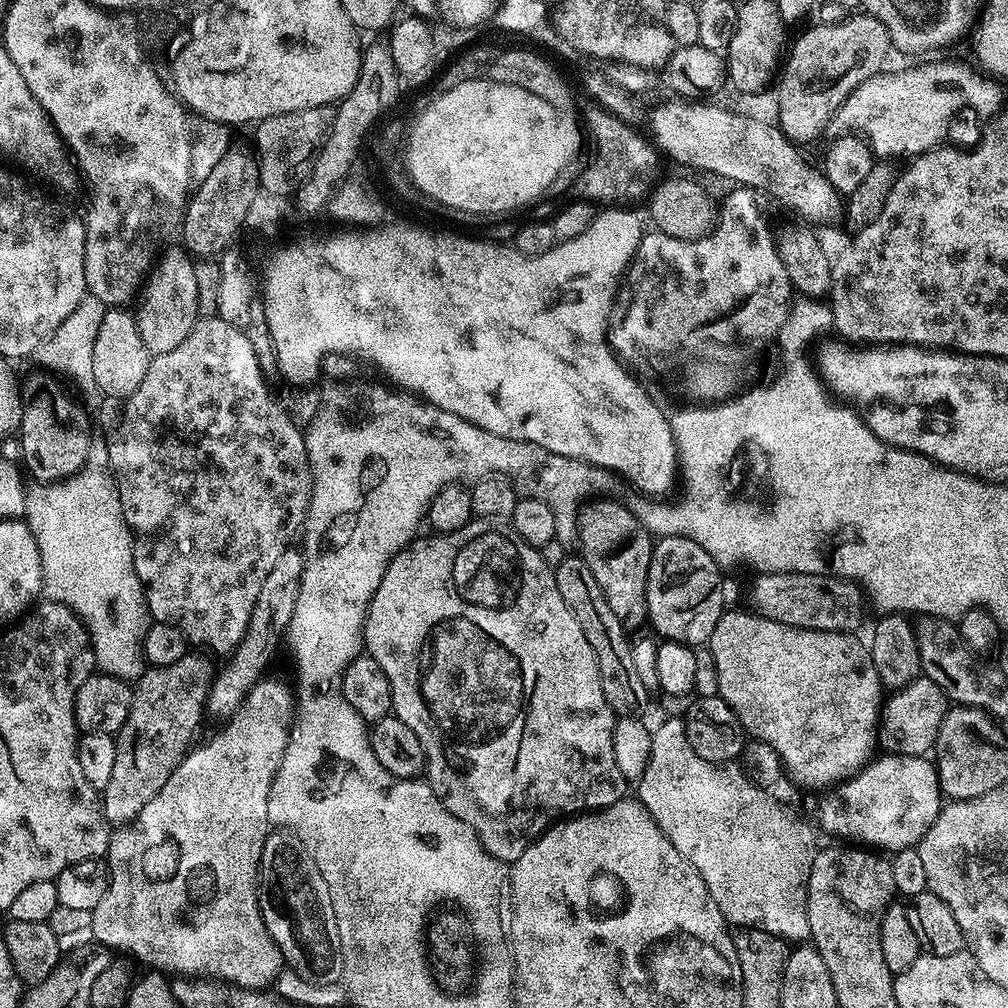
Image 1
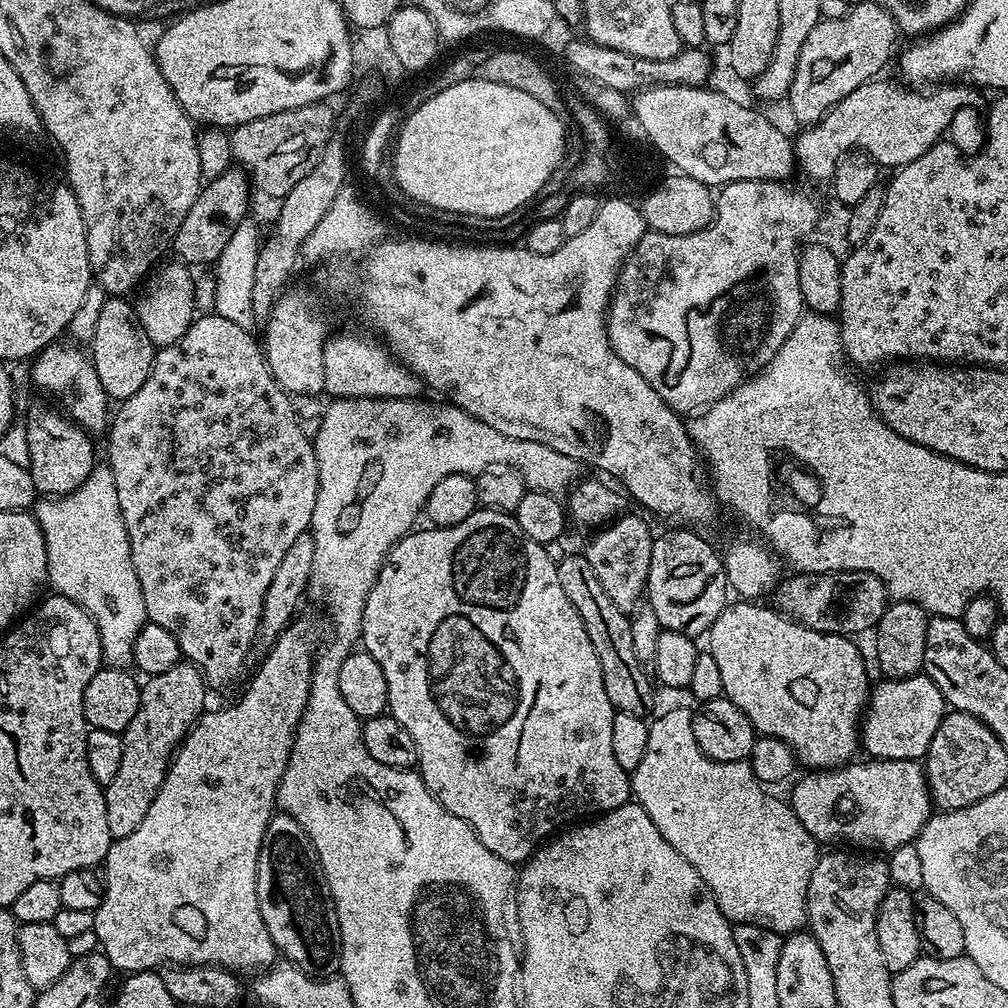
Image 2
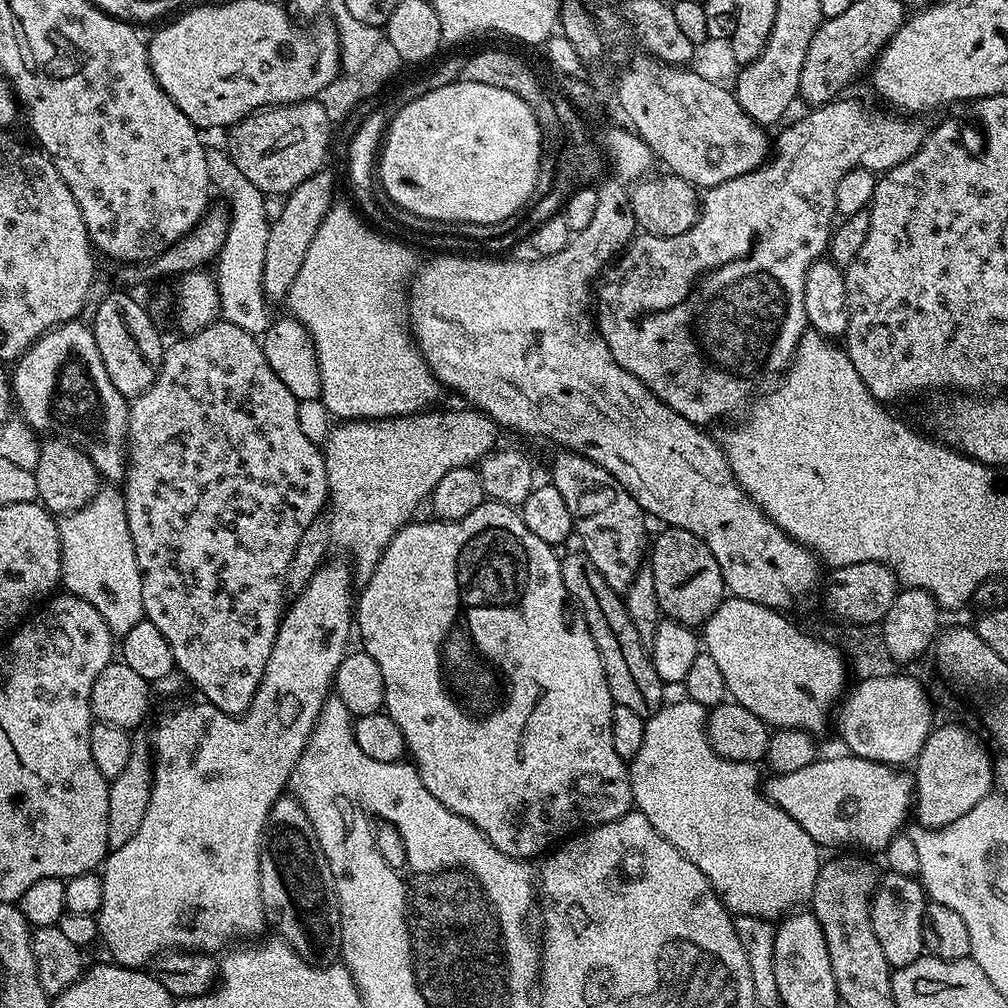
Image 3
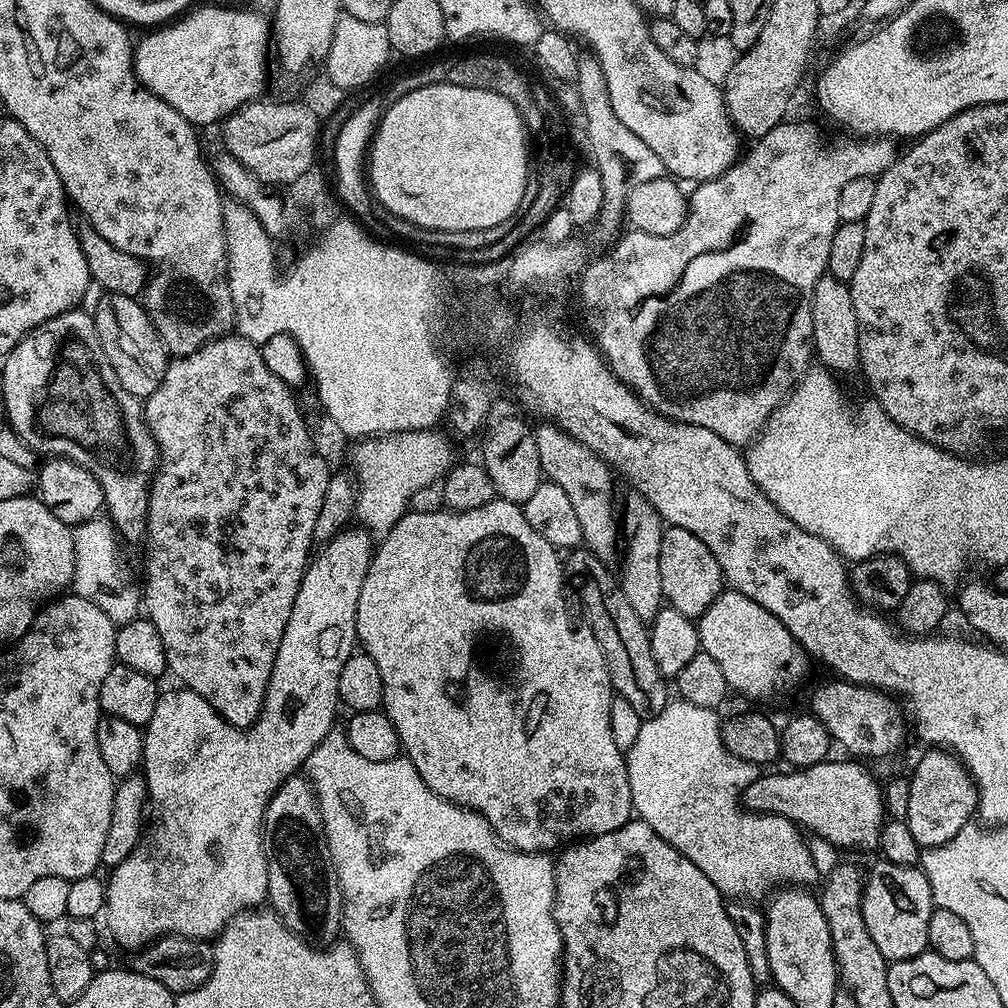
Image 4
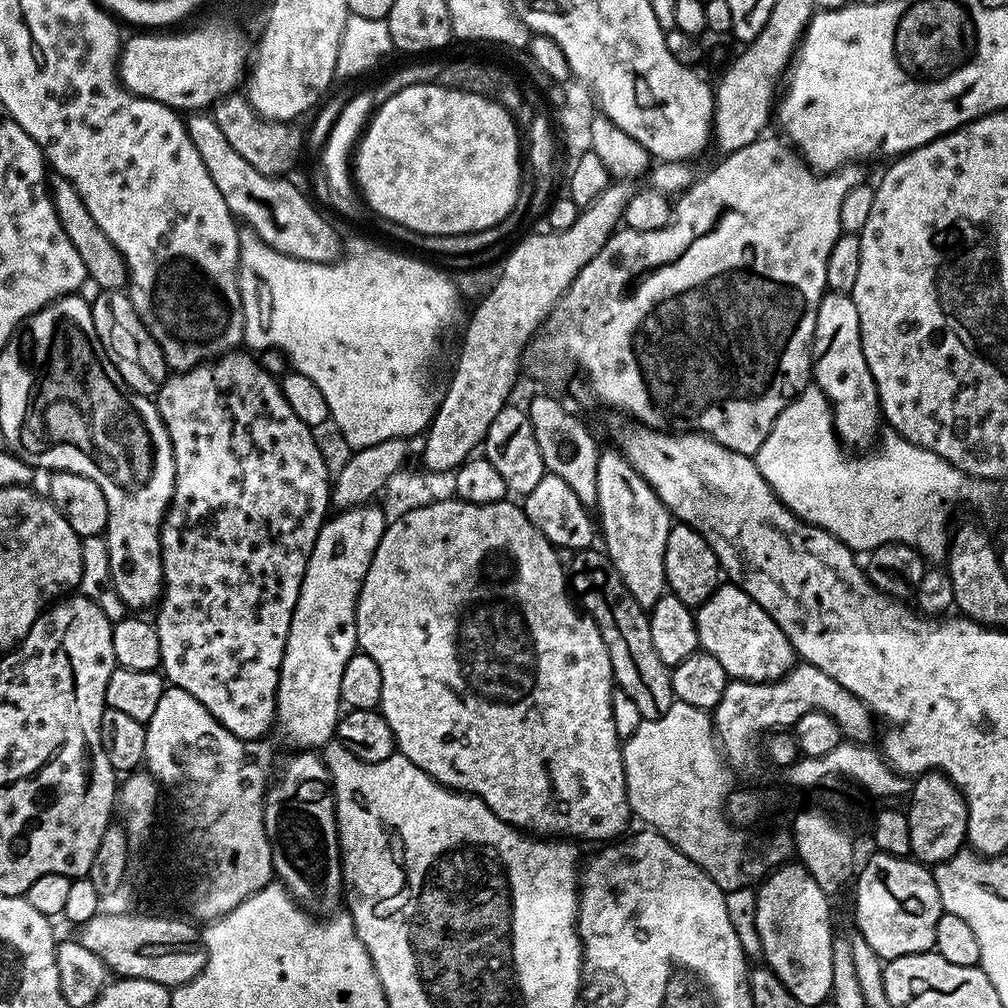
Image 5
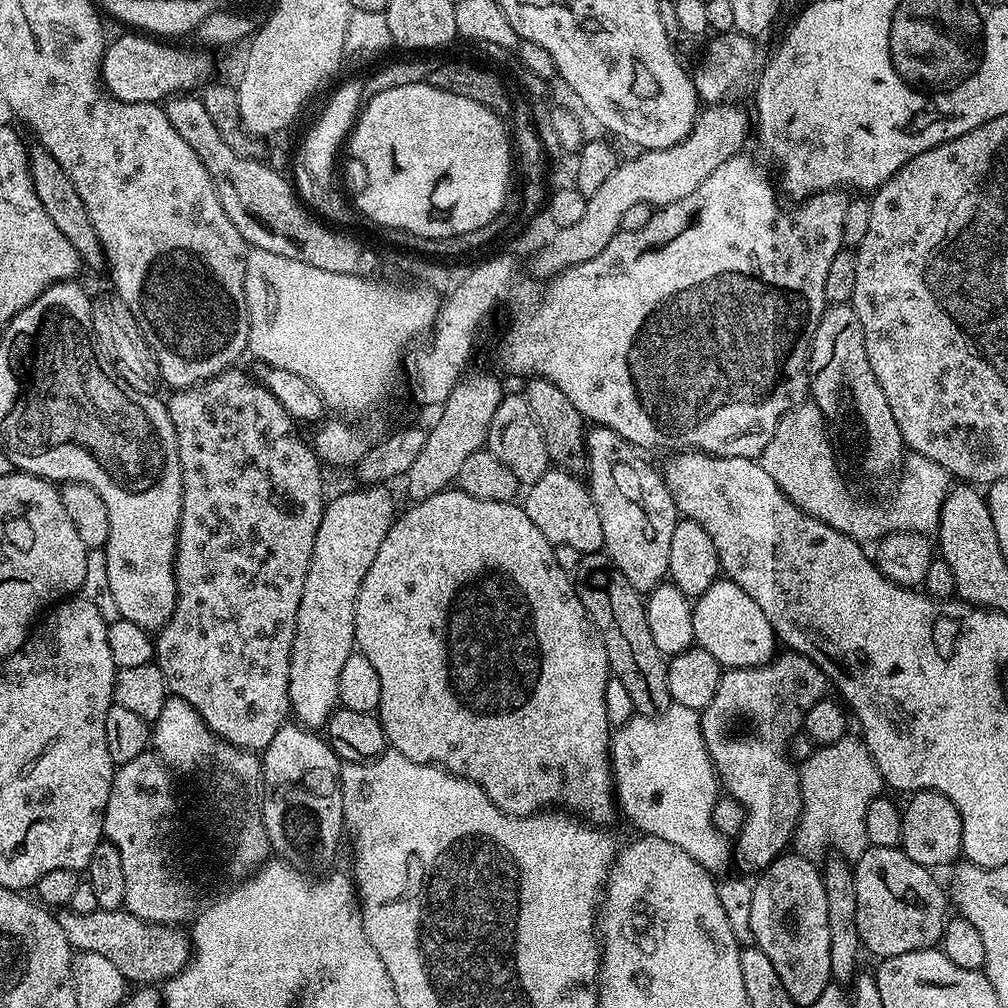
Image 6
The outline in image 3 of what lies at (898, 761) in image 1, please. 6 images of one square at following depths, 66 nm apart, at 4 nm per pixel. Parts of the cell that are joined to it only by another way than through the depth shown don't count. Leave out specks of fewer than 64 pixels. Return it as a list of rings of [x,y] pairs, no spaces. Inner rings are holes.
[[[843,755],[817,758],[814,763],[794,770],[794,774],[769,775],[769,780],[767,777],[763,781],[762,791],[786,810],[819,847],[858,845],[882,850],[901,833],[907,816],[909,819],[915,793],[913,777],[893,765]]]

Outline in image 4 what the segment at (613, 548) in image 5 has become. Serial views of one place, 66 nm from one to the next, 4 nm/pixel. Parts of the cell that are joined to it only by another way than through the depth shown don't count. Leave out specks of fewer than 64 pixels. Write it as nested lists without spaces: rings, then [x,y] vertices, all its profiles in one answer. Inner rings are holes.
[[[631,495],[625,498],[624,504],[622,500],[622,511],[618,516],[622,533],[622,559],[619,561],[621,564],[620,572],[618,568],[618,579],[622,594],[626,594],[626,602],[630,602],[634,614],[638,614],[640,620],[651,622],[666,604],[662,594],[662,574],[658,563],[665,525],[645,496]]]

